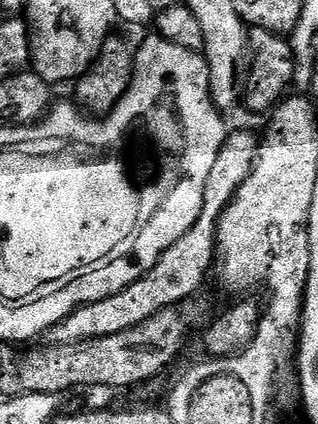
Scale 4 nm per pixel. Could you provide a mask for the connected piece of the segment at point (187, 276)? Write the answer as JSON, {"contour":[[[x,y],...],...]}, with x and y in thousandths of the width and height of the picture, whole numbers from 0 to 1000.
{"contour":[[[720,309],[704,323],[698,354],[686,354],[686,373],[673,373],[673,392],[660,399],[660,420],[648,422],[635,505],[623,505],[623,524],[434,665],[421,665],[396,684],[358,693],[330,708],[292,717],[264,717],[160,776],[164,811],[252,811],[264,802],[333,797],[352,788],[384,788],[484,750],[525,726],[563,722],[575,708],[597,708],[632,686],[642,658],[660,651],[673,632],[679,599],[679,535],[692,509],[736,467],[742,453],[786,410],[805,380],[811,321],[792,311]]]}

